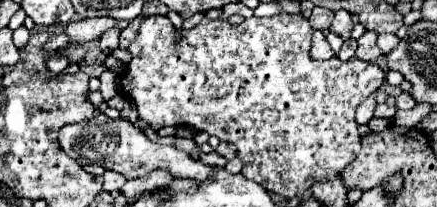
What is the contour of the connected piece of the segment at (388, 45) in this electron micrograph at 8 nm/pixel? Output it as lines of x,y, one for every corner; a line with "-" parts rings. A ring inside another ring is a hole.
386,33
384,35
378,35
378,47
382,49
384,55
388,55
398,45
398,41
400,41
398,35
390,35
390,33
388,35

